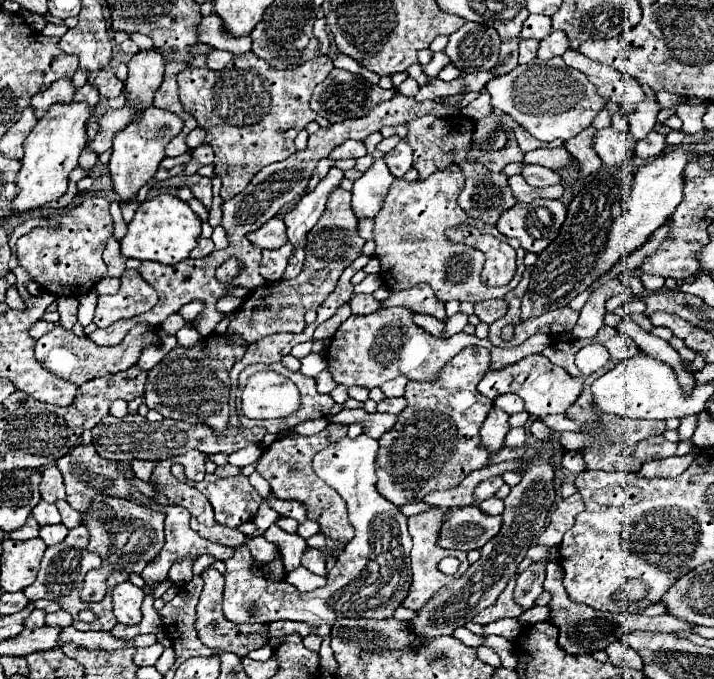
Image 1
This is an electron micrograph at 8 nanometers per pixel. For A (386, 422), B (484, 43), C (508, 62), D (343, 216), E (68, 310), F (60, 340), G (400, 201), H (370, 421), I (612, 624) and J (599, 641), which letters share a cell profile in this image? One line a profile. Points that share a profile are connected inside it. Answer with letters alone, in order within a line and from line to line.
A H
B
C
D
E
F
G
I J

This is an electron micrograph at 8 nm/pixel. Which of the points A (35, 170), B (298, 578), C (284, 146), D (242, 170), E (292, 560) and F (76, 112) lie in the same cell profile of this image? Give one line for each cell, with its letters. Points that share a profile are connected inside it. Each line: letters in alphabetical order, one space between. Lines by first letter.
A F
B
C D
E

